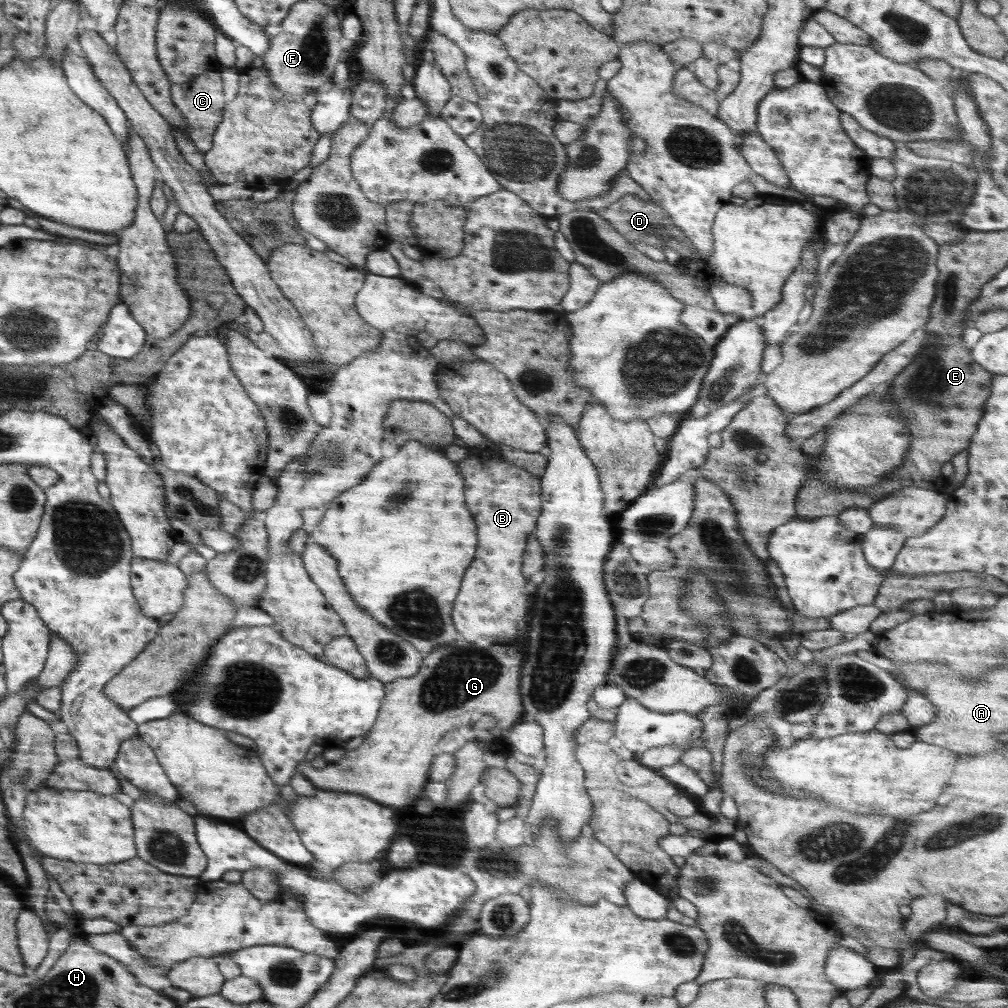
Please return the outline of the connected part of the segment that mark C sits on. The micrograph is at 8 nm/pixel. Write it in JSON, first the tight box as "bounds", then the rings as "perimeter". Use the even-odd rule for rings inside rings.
{"bounds":[170,71,227,153],"perimeter":[[[218,71],[204,72],[204,74],[196,76],[191,83],[170,84],[172,102],[186,117],[190,139],[200,153],[205,153],[212,148],[214,133],[222,122],[223,108],[227,104],[222,88],[222,77]]]}

